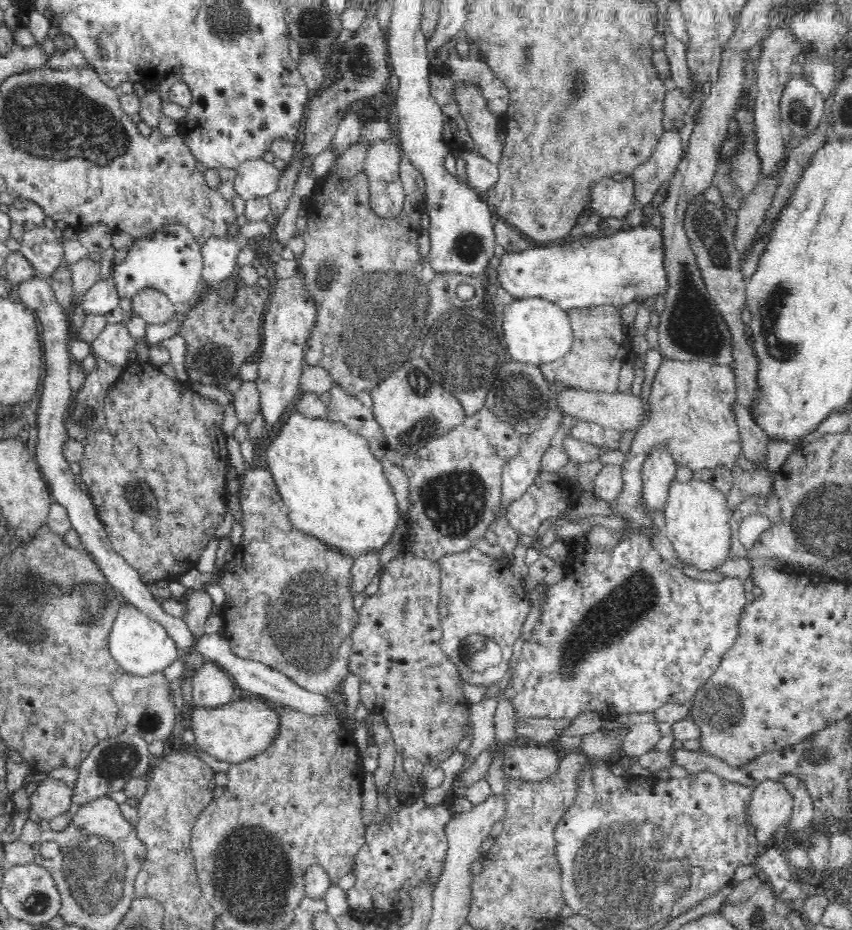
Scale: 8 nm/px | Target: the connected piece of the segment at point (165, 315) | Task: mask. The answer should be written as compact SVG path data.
M142 287L131 296L133 312L148 324L164 324L172 319L179 307L172 303L166 293L154 287Z

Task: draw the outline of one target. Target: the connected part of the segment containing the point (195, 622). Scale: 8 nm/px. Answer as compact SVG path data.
M200 590L190 593L183 602L185 614L182 618L192 634L192 641L200 641L205 636L206 619L216 611L216 608L212 599Z

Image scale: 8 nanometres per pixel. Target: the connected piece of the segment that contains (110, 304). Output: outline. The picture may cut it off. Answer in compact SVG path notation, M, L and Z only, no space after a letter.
M110 276L98 279L82 296L81 308L84 314L96 313L104 315L112 312L120 304L115 279Z

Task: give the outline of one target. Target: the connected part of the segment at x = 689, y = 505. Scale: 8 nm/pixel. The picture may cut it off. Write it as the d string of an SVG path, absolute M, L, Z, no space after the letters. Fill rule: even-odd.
M674 477L669 482L666 502L662 511L666 521L667 537L671 540L681 562L700 570L700 572L707 572L718 568L728 558L731 551L731 520L734 518L735 513L730 511L726 494L722 490L718 490L710 482L704 482L704 480L692 479L680 482L678 478Z

